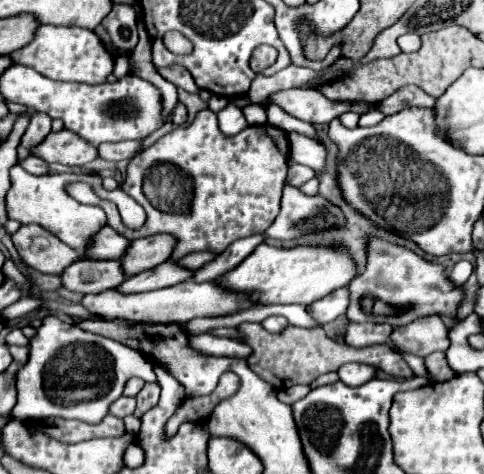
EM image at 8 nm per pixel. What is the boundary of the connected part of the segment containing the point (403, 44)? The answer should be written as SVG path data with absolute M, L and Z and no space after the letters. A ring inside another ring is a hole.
M415 32L405 34L397 39L397 44L402 52L410 53L415 52L421 46L421 39Z

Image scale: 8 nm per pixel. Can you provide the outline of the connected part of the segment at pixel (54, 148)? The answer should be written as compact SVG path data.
M62 128L60 132L50 132L38 146L32 148L32 154L44 162L84 166L98 156L98 150L76 132Z

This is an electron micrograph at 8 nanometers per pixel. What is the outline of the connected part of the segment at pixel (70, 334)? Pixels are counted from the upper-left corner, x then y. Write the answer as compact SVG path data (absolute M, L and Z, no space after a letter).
M46 316L36 336L30 340L28 362L16 374L18 396L12 416L22 422L60 416L98 424L108 414L110 404L122 396L124 384L132 376L156 382L152 362L142 352L116 340L86 332L72 322Z

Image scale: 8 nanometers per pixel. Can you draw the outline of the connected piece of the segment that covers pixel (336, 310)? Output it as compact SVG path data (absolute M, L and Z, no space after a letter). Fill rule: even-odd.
M338 288L336 292L330 292L330 296L324 296L316 300L316 304L310 304L310 316L318 324L328 324L342 316L348 308L348 288Z

